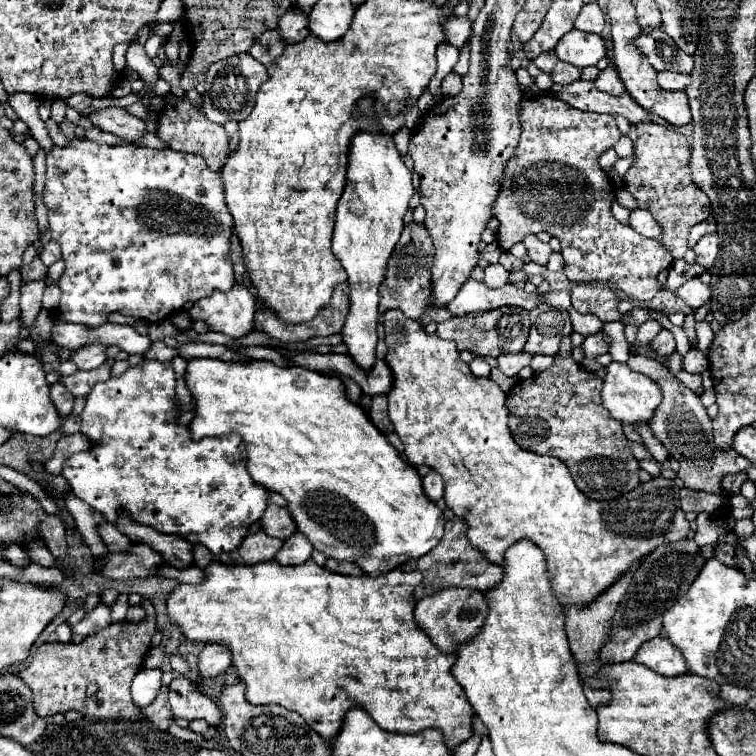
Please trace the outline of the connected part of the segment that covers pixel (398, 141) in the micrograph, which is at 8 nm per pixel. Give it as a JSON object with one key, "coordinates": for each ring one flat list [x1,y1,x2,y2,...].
{"coordinates":[[403,125,403,127,397,131,397,135,395,135,395,145,397,145,397,149,399,149,401,155,407,153,407,143,409,143,409,139,411,139,411,129,407,129,407,127]]}

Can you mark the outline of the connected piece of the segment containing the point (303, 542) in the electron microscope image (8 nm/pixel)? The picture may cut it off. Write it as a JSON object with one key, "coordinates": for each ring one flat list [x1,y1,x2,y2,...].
{"coordinates":[[297,531,293,533,293,537,283,541,283,547,275,555,275,559,281,565,299,565,311,559,311,553,313,553,313,545,309,545,309,539]]}

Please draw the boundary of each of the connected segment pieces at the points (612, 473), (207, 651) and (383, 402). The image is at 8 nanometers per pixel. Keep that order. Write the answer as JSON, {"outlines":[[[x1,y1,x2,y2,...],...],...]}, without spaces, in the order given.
{"outlines":[[[563,337,561,339,561,349,555,355,553,365,547,371,533,373,529,379,519,381,505,399,505,407,509,411,509,429,515,439,515,443,521,449,539,453,539,455,553,455,559,457,561,461,567,463,577,487,593,497,593,499,617,499,629,491,633,491,639,485,639,463,627,449,627,439,621,431,621,423,613,421,609,417,609,411,601,405,601,385,603,381,597,379,593,373,585,371,581,365,577,365,571,359,571,339]],[[205,645,197,657,197,665,199,665,201,679,217,677,217,675,225,673,227,667,231,665,229,649,225,645]],[[375,395,373,397,373,405,371,405,371,411,369,411,369,417,373,421,373,425,381,431,381,433,393,433,393,425,389,421,389,415,387,415,387,397,385,395]]]}

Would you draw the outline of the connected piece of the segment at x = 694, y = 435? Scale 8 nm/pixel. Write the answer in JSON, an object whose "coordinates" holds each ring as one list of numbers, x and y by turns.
{"coordinates":[[637,355,637,357,631,357,627,361,627,365,633,371,651,377,661,389,663,399,661,399,661,405,657,407,653,421,649,421,649,427,651,427,653,435,669,449,671,457,675,457,681,463,681,469,677,471,677,475,681,477,685,487,723,497,723,489,721,489,723,477,729,473,747,471,749,467,753,467,753,461,745,461,745,457,741,457,735,449,723,451,723,449,717,449,717,445,713,445,711,421,709,421,707,411,703,409,699,397,689,387,685,387,679,379,675,379,659,361,651,359,647,355]]}

